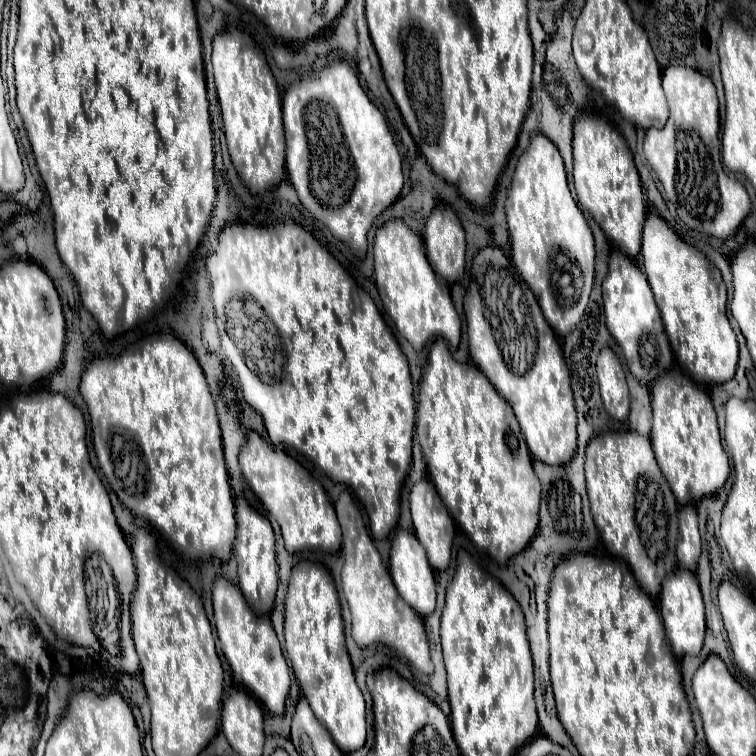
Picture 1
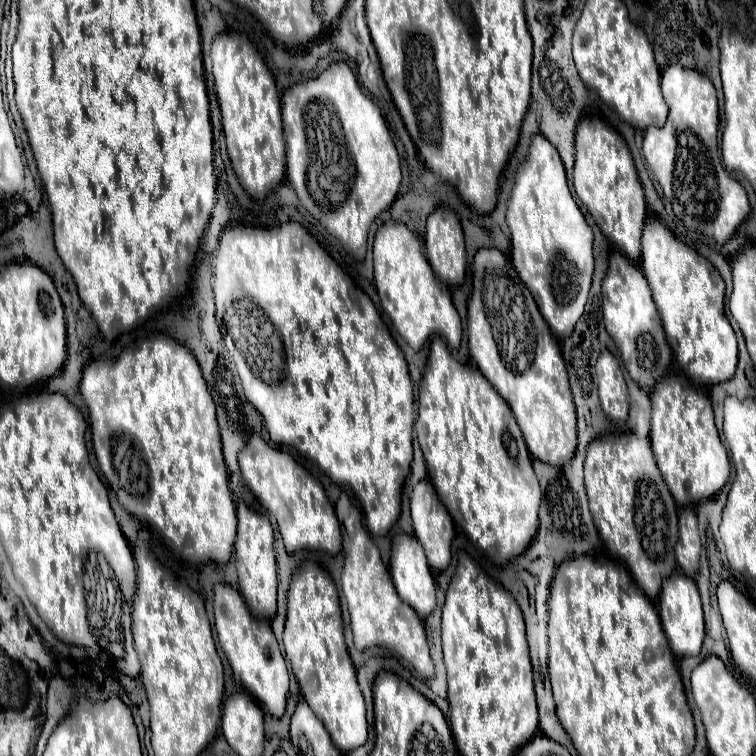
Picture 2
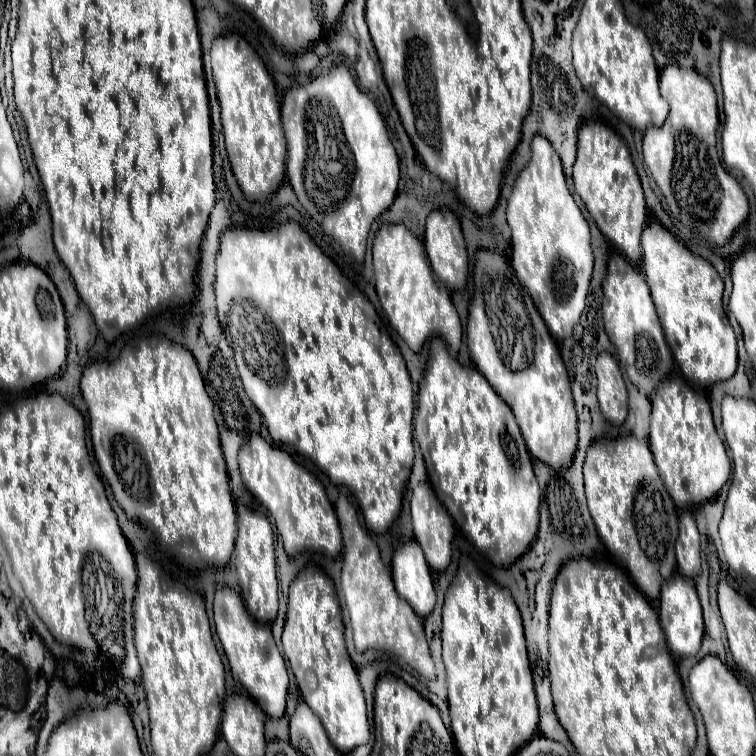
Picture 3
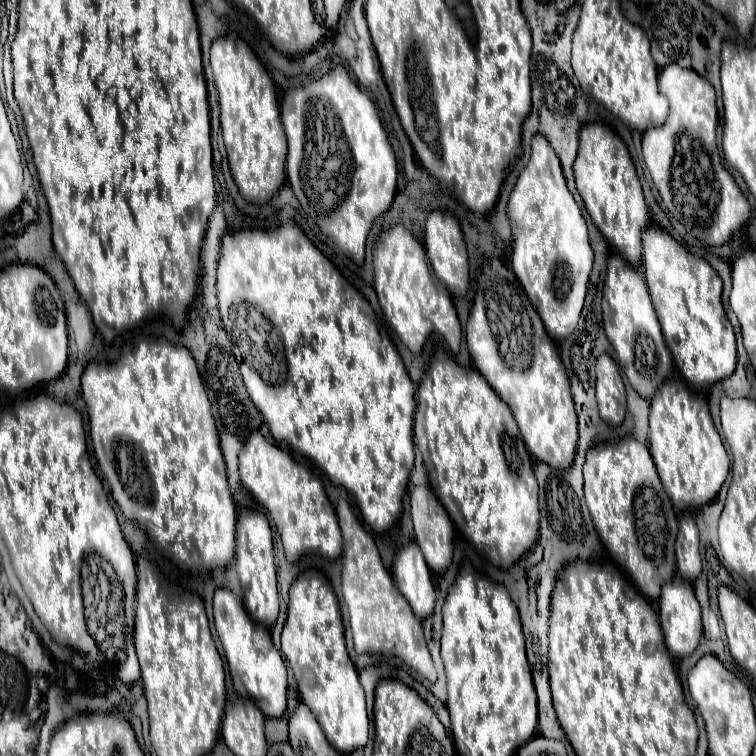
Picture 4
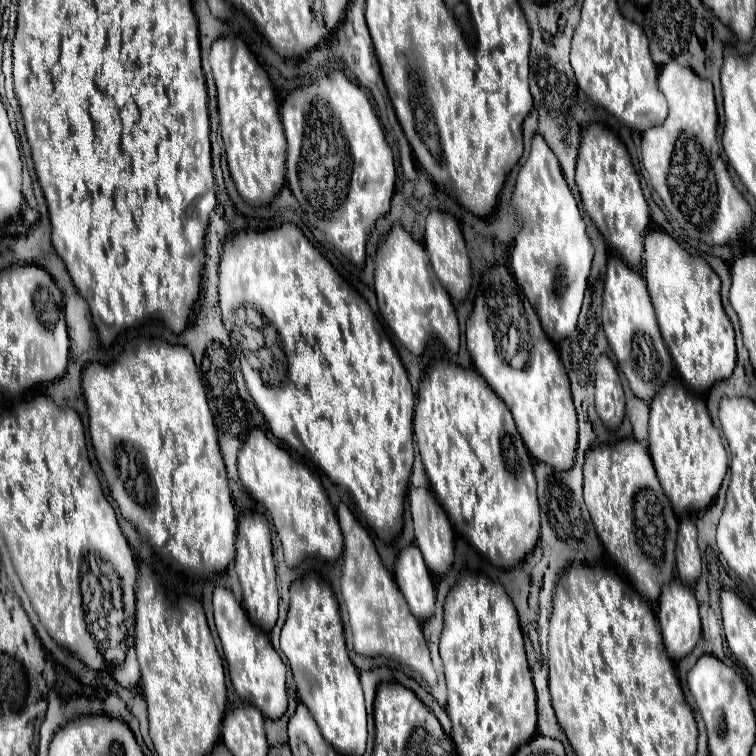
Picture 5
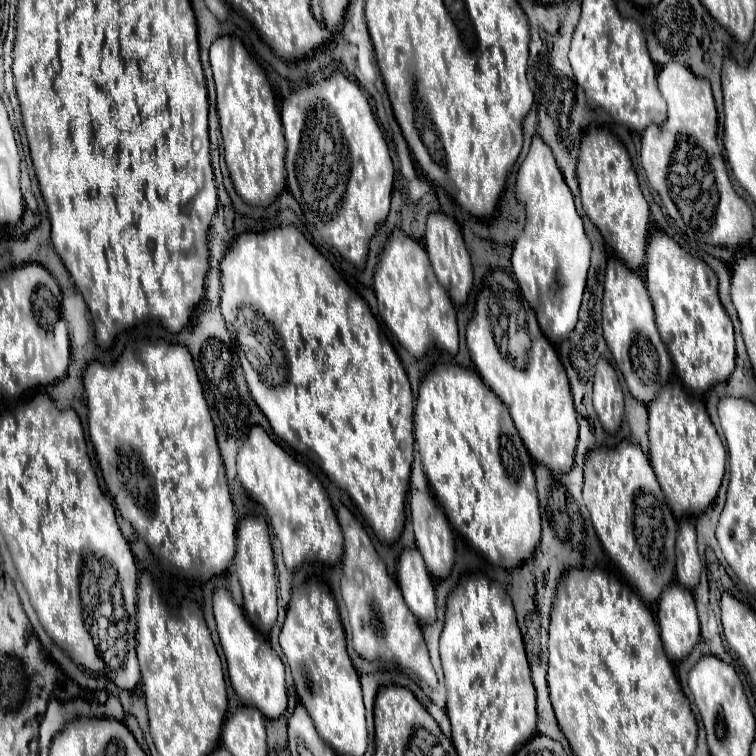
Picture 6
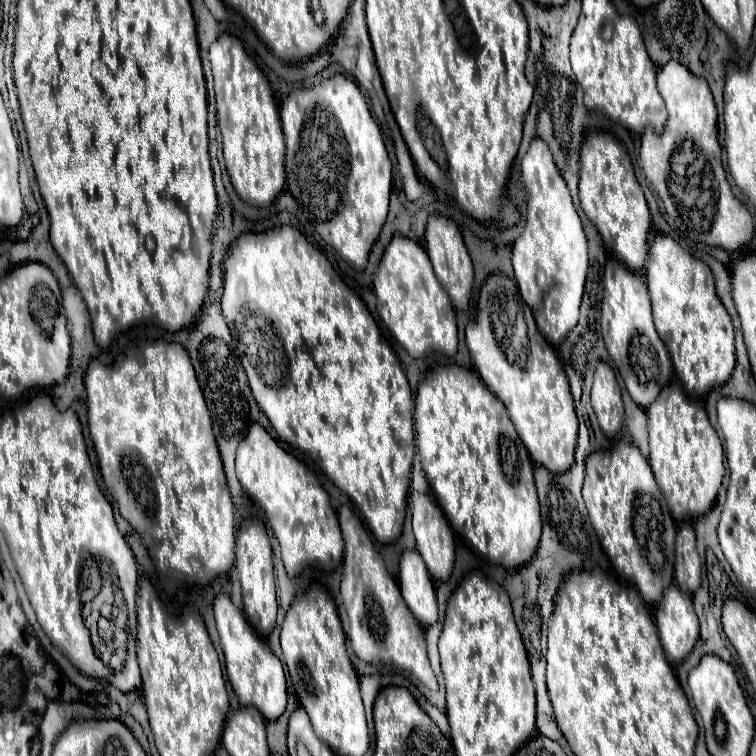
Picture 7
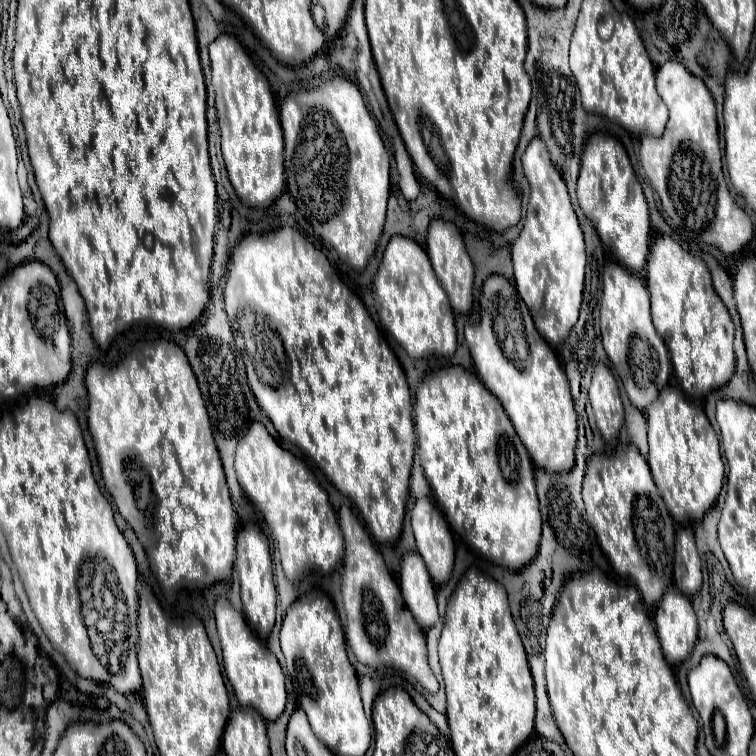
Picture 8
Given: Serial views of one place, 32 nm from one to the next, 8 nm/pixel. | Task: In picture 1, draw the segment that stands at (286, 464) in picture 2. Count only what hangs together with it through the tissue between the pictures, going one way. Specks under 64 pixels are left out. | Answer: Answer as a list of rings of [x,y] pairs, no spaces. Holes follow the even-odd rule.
[[[252,432],[240,452],[240,466],[246,482],[262,500],[264,508],[276,518],[286,550],[290,554],[304,548],[324,548],[326,552],[340,550],[340,524],[332,502],[322,484],[286,452],[272,450],[256,432]]]

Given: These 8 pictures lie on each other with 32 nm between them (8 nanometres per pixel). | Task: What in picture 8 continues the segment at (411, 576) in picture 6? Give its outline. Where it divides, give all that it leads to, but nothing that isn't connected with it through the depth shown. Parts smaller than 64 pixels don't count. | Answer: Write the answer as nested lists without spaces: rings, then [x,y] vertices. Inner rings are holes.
[[[406,552],[400,564],[400,590],[404,602],[408,604],[412,616],[416,618],[422,630],[428,630],[438,622],[436,594],[432,578],[424,568],[424,560],[420,560],[418,552]]]

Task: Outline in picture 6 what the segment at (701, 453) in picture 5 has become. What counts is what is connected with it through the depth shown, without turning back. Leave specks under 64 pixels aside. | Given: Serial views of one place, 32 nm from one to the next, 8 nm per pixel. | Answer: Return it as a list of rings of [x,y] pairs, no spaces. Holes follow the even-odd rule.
[[[666,384],[648,404],[650,414],[650,462],[662,492],[676,518],[696,516],[712,506],[726,472],[726,448],[710,422],[706,406],[690,398],[682,386]]]

